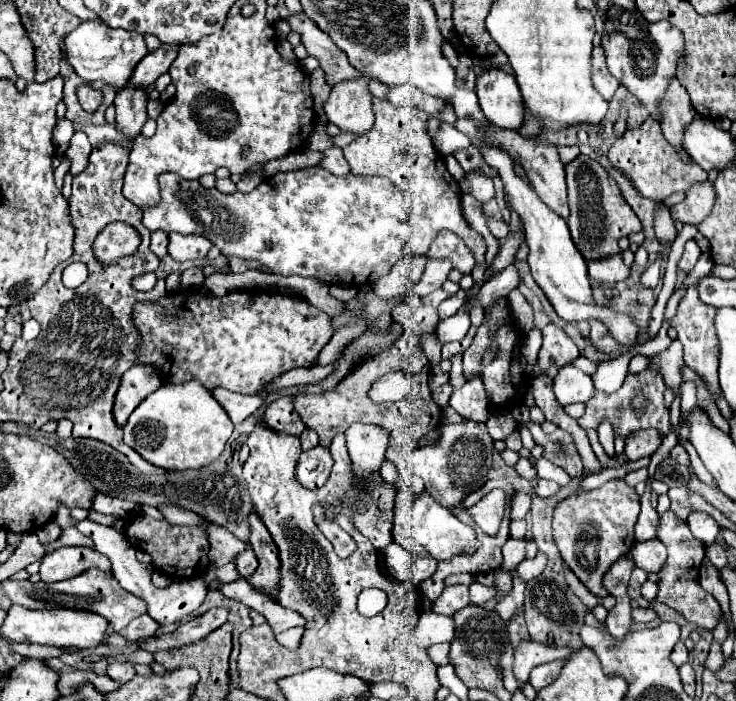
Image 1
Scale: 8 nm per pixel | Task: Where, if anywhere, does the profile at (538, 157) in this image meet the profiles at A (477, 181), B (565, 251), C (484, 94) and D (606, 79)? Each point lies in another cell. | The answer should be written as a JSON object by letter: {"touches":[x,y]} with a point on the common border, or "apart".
{"A":"apart","B":{"touches":[543,200]},"C":{"touches":[503,127]},"D":"apart"}

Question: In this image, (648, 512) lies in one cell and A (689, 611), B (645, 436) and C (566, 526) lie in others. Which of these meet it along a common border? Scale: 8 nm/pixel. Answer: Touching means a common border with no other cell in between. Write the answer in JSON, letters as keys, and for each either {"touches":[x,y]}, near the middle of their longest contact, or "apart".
{"A":{"touches":[657,525]},"B":"apart","C":{"touches":[637,519]}}

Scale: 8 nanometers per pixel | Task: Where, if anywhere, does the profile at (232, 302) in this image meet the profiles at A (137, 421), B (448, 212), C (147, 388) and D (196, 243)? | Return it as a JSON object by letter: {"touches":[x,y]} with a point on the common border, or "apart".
{"A":{"touches":[188,381]},"B":"apart","C":{"touches":[152,368]},"D":"apart"}

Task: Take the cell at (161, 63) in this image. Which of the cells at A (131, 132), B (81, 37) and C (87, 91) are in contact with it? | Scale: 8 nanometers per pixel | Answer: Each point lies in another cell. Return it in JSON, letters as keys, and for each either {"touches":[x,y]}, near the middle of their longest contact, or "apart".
{"A":{"touches":[135,88]},"B":{"touches":[134,69]},"C":"apart"}

